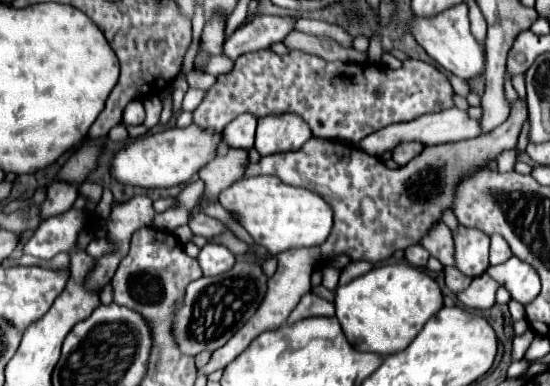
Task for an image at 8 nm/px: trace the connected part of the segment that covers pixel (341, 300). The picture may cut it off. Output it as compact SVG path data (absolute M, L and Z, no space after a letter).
M402 263L380 265L346 285L338 285L334 291L334 307L336 319L352 347L386 357L410 345L422 325L442 307L442 293L436 281L422 269Z

